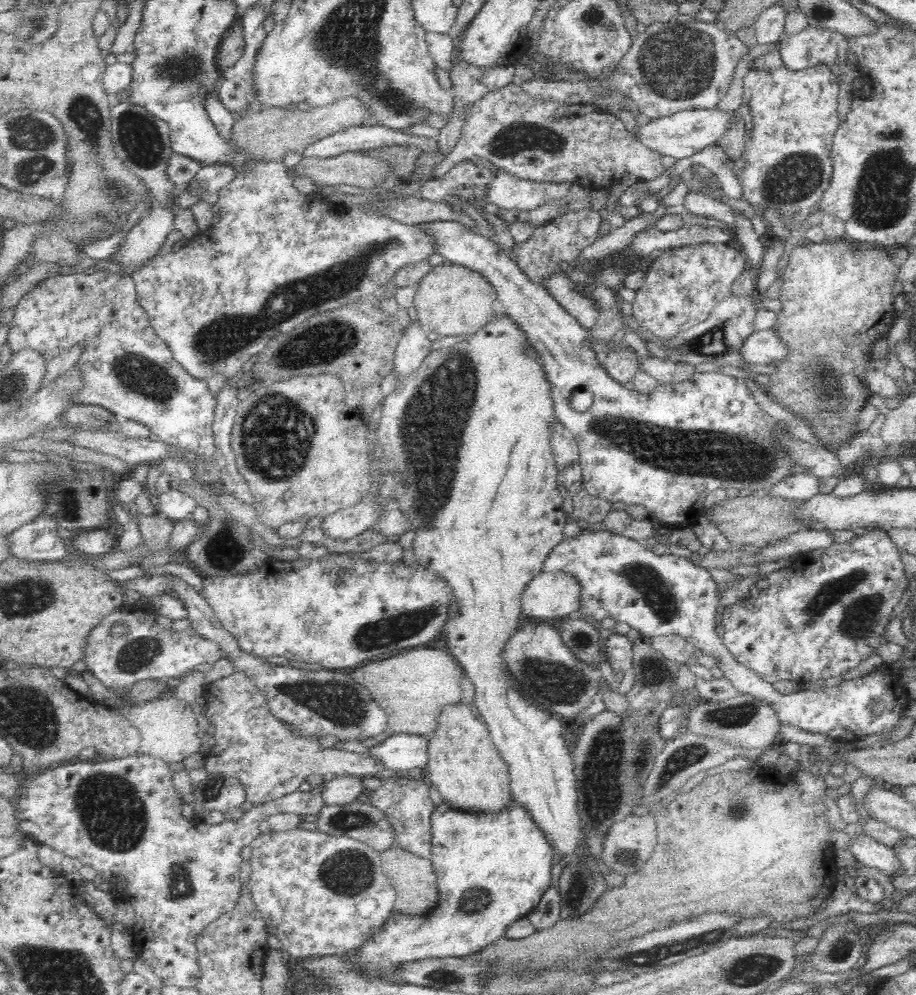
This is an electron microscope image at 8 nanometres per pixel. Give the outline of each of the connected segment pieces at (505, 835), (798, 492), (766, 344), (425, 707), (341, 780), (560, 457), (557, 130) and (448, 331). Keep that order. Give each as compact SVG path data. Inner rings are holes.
M514 802L507 810L498 814L476 814L454 810L448 805L438 805L432 814L432 850L431 863L437 876L438 904L430 914L398 914L398 918L388 918L380 930L372 932L366 942L348 951L344 962L354 964L354 970L363 978L387 978L394 976L398 968L406 962L426 960L426 958L468 957L480 953L486 946L505 937L507 928L516 920L532 912L541 896L548 890L550 871L553 865L553 850L547 838L535 827L529 812Z
M809 471L786 478L785 482L780 482L780 485L774 486L766 494L806 502L818 496L820 492L822 492L820 478L815 476L813 471Z
M769 328L754 332L742 348L744 359L750 364L773 364L788 358L788 344L778 337L774 329Z
M412 650L388 660L356 668L351 677L372 691L372 697L388 713L388 726L393 734L429 735L438 728L440 714L446 706L462 703L462 682L466 671L448 650Z
M354 775L328 777L323 784L326 805L348 804L364 799L370 790L364 786L362 777Z
M559 421L552 424L552 452L555 457L557 470L564 471L579 465L580 449L577 438L565 429Z
M512 83L490 92L471 106L456 146L433 166L431 178L444 177L466 159L488 160L496 168L521 179L568 181L588 190L611 188L626 174L634 174L640 180L654 180L665 170L661 154L638 141L618 117L599 113L590 103L545 99Z
M447 263L434 267L420 280L414 304L420 325L440 337L476 334L494 319L495 311L500 310L496 287L487 278L464 266Z

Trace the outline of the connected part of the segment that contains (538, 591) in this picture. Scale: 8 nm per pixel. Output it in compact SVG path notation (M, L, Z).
M543 570L525 586L522 616L542 621L577 616L582 592L582 583L572 571Z

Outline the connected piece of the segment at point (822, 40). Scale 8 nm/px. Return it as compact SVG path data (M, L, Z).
M808 25L797 33L790 33L784 28L781 35L779 52L784 66L792 72L820 63L846 66L848 40L836 29Z

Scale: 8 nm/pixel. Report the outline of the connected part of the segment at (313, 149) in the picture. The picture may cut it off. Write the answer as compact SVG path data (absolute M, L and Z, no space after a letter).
M360 126L321 138L300 152L306 157L331 157L343 152L365 151L392 145L420 145L426 154L438 150L436 138L406 134L386 126Z

